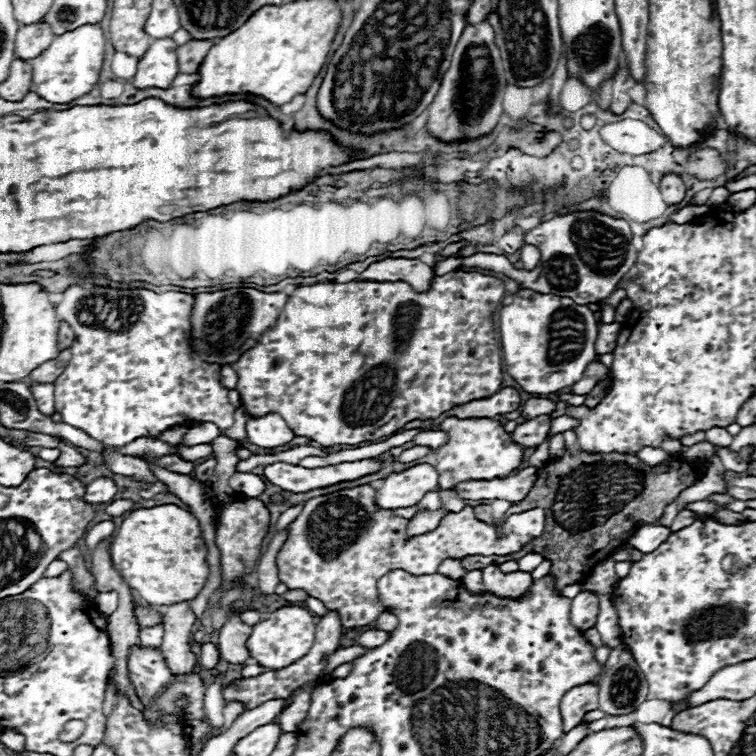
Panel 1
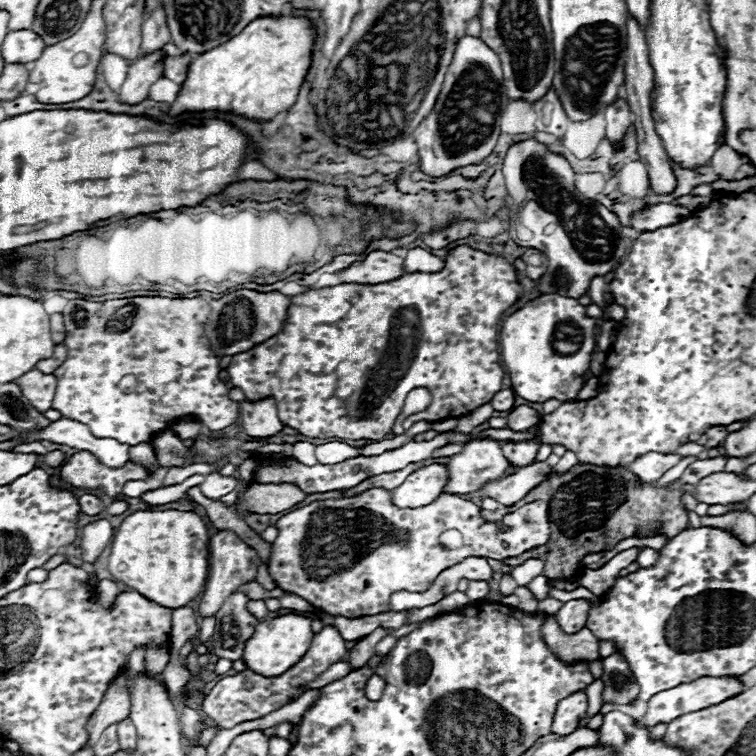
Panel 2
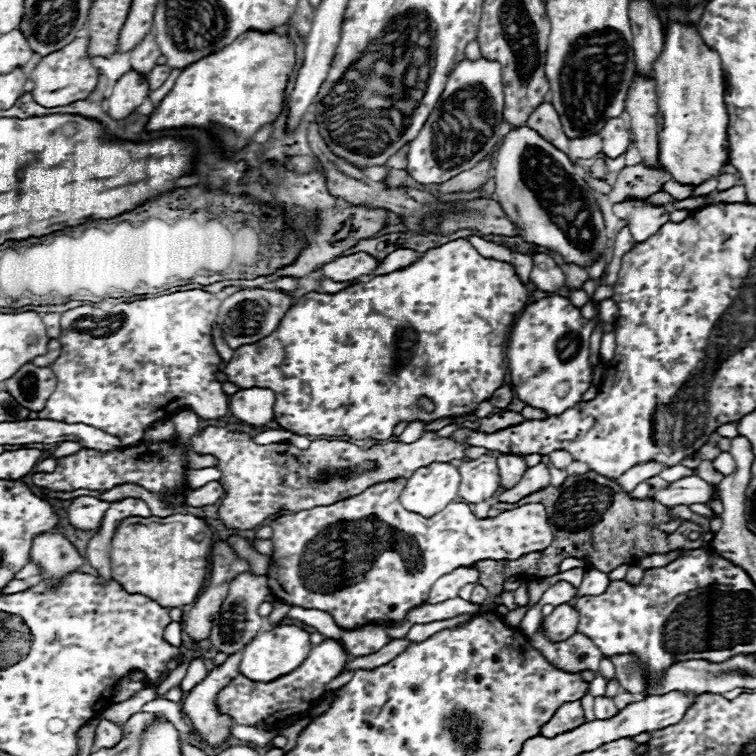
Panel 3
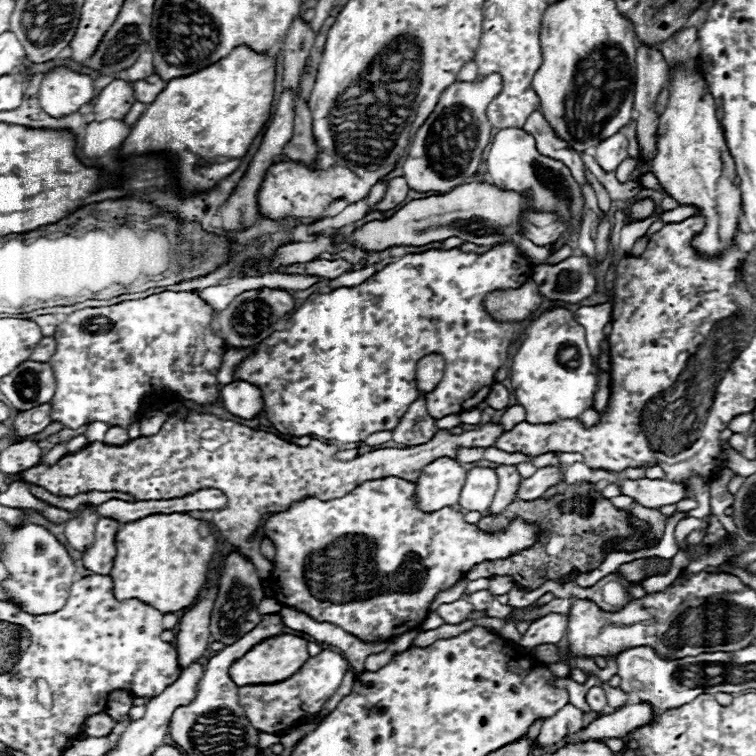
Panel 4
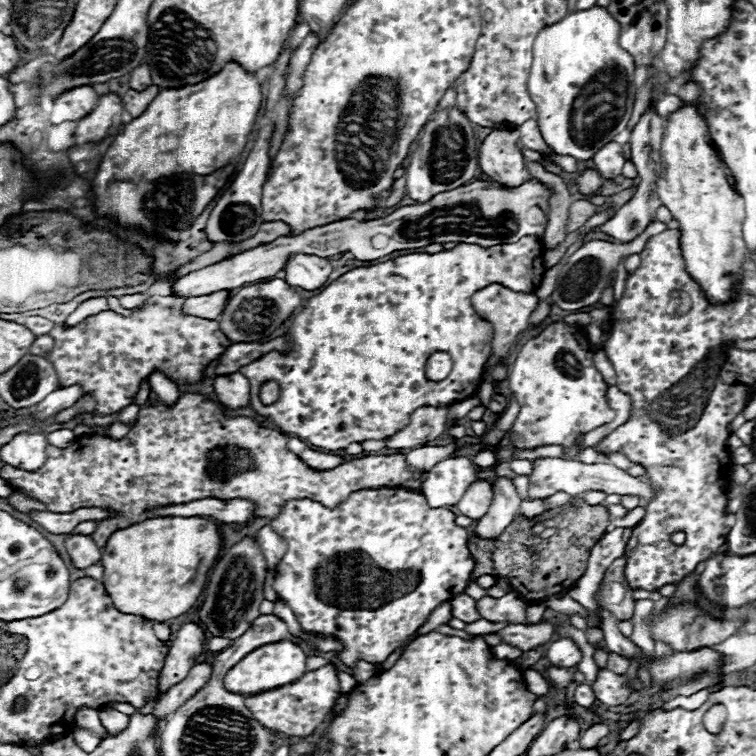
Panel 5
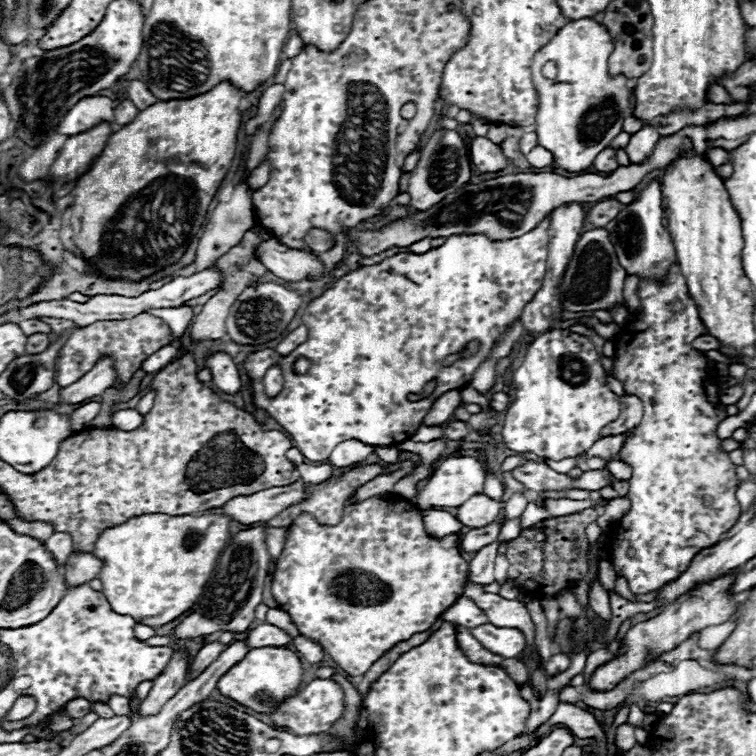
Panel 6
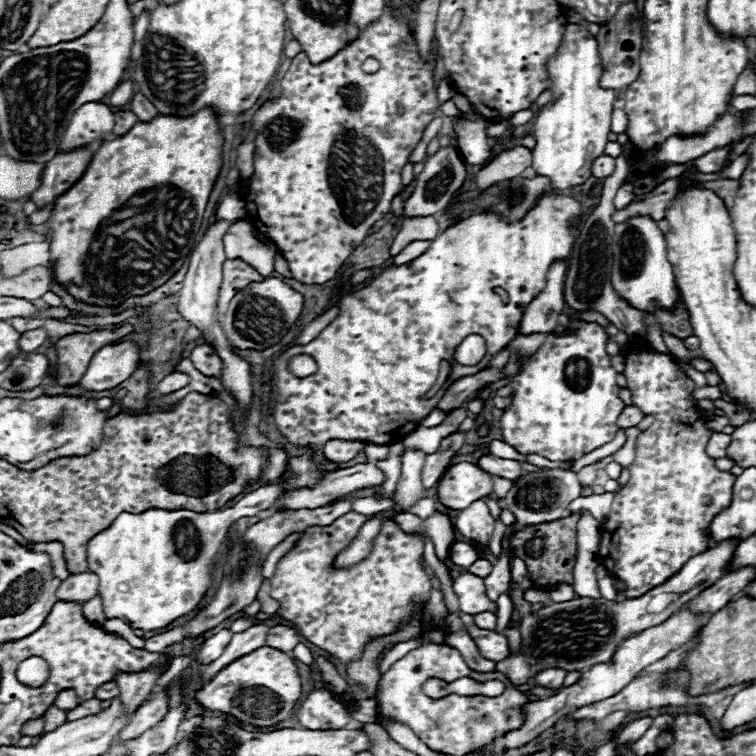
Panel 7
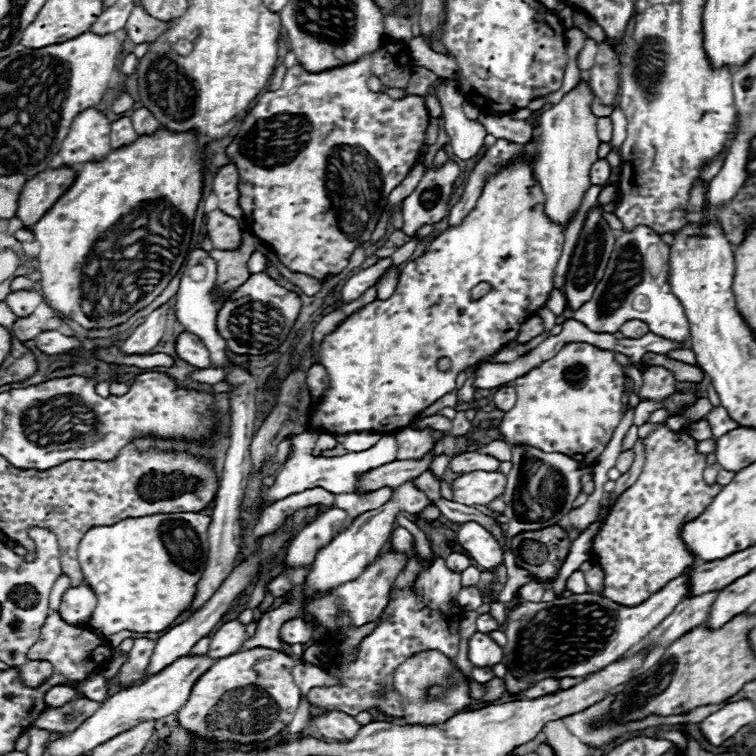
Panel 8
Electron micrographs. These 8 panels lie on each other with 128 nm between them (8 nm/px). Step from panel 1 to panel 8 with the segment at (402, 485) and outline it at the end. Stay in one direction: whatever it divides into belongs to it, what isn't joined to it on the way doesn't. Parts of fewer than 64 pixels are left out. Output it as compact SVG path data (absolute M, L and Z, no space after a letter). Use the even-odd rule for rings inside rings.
M474 470L468 474L460 474L450 482L454 502L466 504L466 506L486 506L494 498L504 494L506 488L506 476L502 472L484 472Z

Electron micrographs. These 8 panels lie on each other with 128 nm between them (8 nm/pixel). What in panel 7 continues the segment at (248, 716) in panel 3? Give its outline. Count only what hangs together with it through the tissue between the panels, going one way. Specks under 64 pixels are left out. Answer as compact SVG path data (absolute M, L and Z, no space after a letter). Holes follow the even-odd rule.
M312 690L296 712L296 720L308 730L340 730L350 722L348 708L330 690Z

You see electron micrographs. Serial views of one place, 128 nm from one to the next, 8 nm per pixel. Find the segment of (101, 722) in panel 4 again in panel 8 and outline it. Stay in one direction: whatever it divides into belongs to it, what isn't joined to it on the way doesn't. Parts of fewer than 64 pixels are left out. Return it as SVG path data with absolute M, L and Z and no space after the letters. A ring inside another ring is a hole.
M54 686L46 692L46 704L48 706L64 706L64 702L70 702L72 698L78 698L76 690L70 686Z

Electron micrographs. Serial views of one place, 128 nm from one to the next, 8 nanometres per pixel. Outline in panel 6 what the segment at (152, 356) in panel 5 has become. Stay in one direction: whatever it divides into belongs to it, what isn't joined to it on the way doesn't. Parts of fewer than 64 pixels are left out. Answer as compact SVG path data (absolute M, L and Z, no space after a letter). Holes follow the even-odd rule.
M138 314L128 320L100 320L90 326L76 328L58 352L56 382L62 388L66 388L78 378L82 378L86 372L90 372L100 358L110 356L116 362L116 376L118 376L114 388L120 390L130 382L134 372L142 368L142 362L166 344L172 344L172 330L162 318L156 318L152 314Z

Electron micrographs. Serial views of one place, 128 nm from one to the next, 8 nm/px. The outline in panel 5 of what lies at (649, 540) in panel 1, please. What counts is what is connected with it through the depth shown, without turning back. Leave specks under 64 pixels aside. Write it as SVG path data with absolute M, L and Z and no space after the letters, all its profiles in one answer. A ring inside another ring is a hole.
M534 602L534 604L530 604L528 610L526 610L526 618L528 618L528 622L530 622L530 624L540 622L540 620L542 620L542 614L544 614L544 608L546 608L544 602ZM480 618L480 622L470 622L466 624L466 632L468 634L492 634L496 630L502 630L504 626L508 626L510 622L488 622L486 618Z

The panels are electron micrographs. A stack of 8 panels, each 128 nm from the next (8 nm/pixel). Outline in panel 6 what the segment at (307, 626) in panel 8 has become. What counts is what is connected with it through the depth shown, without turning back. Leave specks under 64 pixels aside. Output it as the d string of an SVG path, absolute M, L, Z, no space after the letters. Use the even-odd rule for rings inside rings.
M268 622L258 624L256 628L250 630L246 636L246 642L250 648L262 648L262 646L288 646L292 644L292 636L278 626L272 626Z

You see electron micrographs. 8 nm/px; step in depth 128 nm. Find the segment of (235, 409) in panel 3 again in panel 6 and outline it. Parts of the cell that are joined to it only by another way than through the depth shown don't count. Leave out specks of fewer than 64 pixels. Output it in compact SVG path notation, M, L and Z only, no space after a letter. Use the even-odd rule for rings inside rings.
M224 352L208 354L206 366L212 372L212 384L220 392L226 392L226 394L240 392L240 386L242 386L240 374L238 374L238 368L228 354L224 354Z

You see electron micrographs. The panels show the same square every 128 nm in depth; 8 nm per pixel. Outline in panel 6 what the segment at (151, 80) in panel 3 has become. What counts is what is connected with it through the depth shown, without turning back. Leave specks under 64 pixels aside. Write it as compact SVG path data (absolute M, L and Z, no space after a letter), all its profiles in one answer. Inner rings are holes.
M124 98L116 108L114 108L114 120L120 124L120 126L126 126L128 122L132 122L138 114L138 108L132 104L130 98Z

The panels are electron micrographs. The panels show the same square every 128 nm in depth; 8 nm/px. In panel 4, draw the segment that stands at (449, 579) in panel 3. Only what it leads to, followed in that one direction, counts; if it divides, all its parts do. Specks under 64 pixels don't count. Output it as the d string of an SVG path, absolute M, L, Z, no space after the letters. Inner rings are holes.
M460 578L460 582L456 582L456 586L450 586L448 590L440 590L440 594L436 594L436 598L432 600L432 610L436 610L444 602L454 602L456 598L460 598L466 584L468 584L468 578Z

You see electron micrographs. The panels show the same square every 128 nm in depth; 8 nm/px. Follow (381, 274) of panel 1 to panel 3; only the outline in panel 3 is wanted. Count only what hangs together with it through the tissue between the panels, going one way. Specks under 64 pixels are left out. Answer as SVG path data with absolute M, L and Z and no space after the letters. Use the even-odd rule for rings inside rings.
M356 252L350 256L342 256L334 262L328 262L322 268L322 274L334 282L350 282L360 276L370 276L380 262L382 260L376 260L366 252Z

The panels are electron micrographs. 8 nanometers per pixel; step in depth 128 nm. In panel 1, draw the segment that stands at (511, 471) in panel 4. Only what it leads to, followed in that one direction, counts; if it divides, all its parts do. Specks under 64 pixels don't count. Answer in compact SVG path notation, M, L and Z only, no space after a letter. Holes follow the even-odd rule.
M542 414L540 418L532 418L532 420L528 420L528 422L522 422L522 424L512 432L512 436L514 436L514 440L516 440L518 444L522 444L524 448L530 448L530 446L538 448L538 446L544 442L544 438L546 438L546 434L548 434L548 430L550 430L550 422L552 422L550 414Z

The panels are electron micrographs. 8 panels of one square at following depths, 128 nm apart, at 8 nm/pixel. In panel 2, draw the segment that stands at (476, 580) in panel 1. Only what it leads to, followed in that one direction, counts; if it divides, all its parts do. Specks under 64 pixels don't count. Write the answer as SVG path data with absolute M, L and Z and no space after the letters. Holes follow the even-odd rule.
M480 580L480 582L470 582L468 584L468 590L466 590L466 596L470 598L470 602L476 602L476 600L482 600L482 598L486 598L486 594L488 594L488 582L484 582L484 580Z

